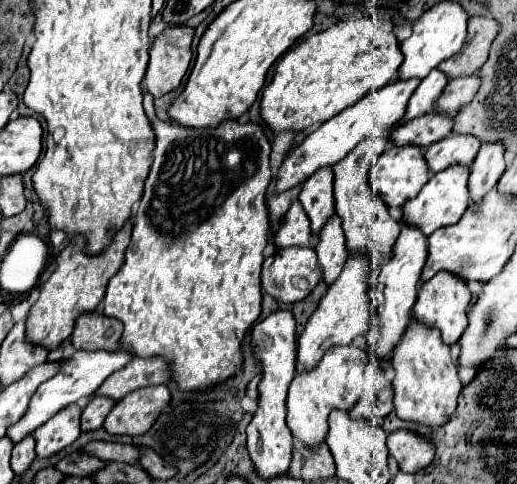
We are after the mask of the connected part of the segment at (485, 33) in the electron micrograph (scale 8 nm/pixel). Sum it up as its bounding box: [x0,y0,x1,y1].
[437,17,499,81]

